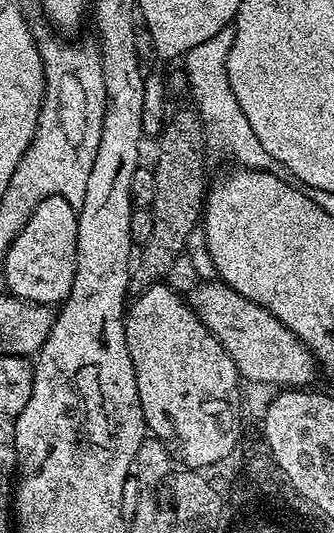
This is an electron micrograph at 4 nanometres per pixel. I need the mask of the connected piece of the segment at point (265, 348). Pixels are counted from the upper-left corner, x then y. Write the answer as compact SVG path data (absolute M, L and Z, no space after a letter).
M199 281L189 293L187 303L196 317L217 337L217 341L235 362L244 380L251 383L276 383L279 389L307 389L317 375L317 364L310 349L295 336L269 309L241 297L237 289L222 281Z

